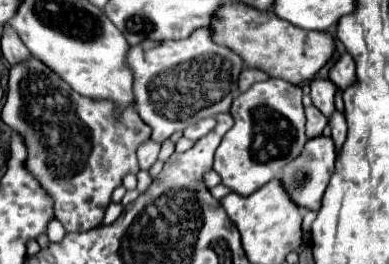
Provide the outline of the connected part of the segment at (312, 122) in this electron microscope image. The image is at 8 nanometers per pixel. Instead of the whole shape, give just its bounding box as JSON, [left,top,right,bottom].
[305,106,327,138]

